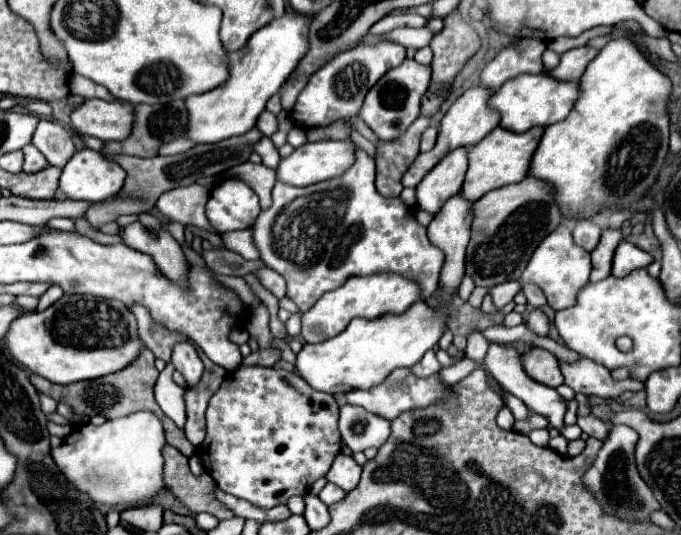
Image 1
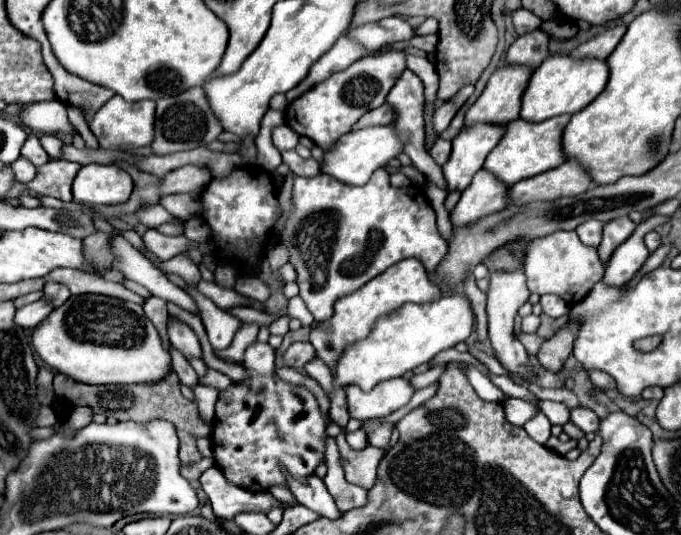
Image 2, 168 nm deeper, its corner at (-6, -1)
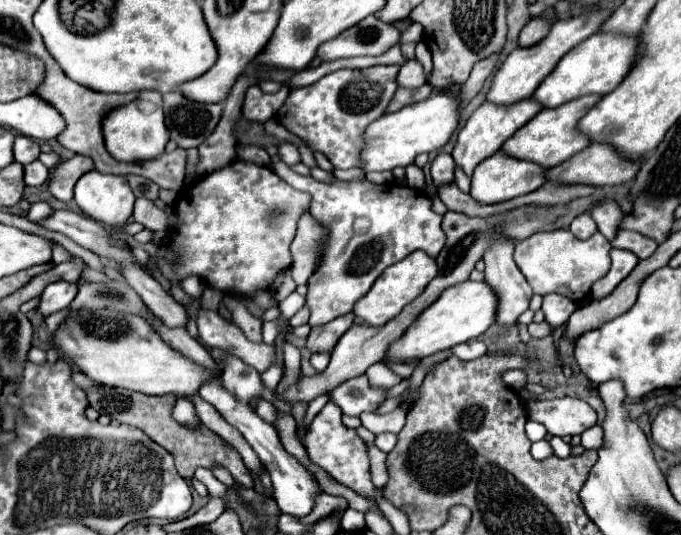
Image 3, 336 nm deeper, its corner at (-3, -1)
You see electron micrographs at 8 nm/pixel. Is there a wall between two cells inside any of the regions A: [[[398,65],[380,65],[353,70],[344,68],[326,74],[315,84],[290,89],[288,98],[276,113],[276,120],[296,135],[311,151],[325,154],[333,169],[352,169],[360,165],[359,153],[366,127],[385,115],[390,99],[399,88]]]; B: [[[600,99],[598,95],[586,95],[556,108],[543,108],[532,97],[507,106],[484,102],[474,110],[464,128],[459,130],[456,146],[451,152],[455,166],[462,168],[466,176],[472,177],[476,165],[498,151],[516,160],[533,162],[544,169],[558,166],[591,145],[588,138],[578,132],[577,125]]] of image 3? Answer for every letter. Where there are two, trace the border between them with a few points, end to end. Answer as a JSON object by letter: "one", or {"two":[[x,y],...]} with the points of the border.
{"A":"one","B":{"two":[[543,109],[540,109],[526,121],[499,148],[500,150]]}}

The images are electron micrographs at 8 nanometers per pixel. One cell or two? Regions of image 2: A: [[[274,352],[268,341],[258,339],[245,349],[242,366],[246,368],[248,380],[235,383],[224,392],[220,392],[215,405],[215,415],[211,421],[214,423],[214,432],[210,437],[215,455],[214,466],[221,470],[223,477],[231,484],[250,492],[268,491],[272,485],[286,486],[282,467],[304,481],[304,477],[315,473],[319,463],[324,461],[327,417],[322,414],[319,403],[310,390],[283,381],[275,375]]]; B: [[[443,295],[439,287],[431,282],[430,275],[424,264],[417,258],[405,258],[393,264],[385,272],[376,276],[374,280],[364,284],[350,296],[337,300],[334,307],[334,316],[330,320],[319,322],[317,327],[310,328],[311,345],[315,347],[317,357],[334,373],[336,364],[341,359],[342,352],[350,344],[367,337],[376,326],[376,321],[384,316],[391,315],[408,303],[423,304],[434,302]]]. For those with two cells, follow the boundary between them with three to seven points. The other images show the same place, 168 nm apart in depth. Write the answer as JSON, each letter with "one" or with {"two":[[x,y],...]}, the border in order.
{"A":"one","B":"one"}

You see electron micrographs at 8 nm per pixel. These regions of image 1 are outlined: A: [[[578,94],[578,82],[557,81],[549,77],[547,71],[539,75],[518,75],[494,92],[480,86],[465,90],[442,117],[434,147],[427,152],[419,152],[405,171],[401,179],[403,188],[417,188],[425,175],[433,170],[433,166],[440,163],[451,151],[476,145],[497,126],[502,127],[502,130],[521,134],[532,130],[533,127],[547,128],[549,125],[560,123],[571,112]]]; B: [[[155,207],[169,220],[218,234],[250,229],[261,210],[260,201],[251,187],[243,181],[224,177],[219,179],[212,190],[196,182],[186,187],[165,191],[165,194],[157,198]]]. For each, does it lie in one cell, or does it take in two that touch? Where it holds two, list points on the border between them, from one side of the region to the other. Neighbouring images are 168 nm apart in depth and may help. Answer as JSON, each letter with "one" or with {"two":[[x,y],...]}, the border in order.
{"A":{"two":[[492,92],[488,96],[487,105],[497,113],[498,125]]},"B":{"two":[[211,190],[206,200],[205,213],[209,224],[216,231]]}}

